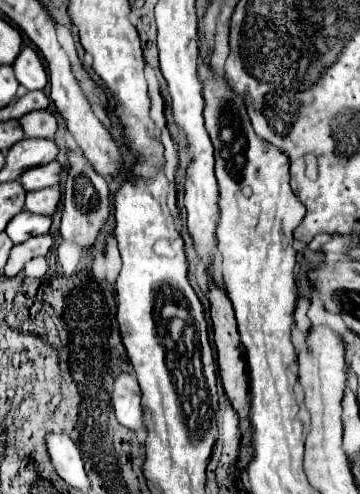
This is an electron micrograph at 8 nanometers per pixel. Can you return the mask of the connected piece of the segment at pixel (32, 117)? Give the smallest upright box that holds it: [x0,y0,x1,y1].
[18,110,56,138]

